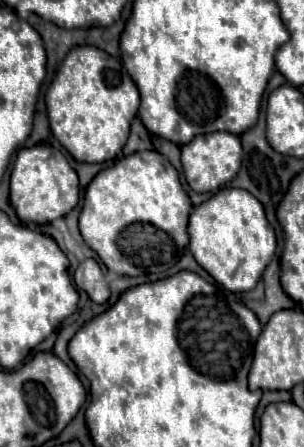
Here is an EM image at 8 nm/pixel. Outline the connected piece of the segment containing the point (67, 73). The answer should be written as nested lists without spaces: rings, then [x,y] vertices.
[[[75,46],[63,58],[57,76],[45,94],[53,136],[79,162],[107,162],[117,158],[129,124],[139,108],[139,92],[119,58],[97,46]]]

